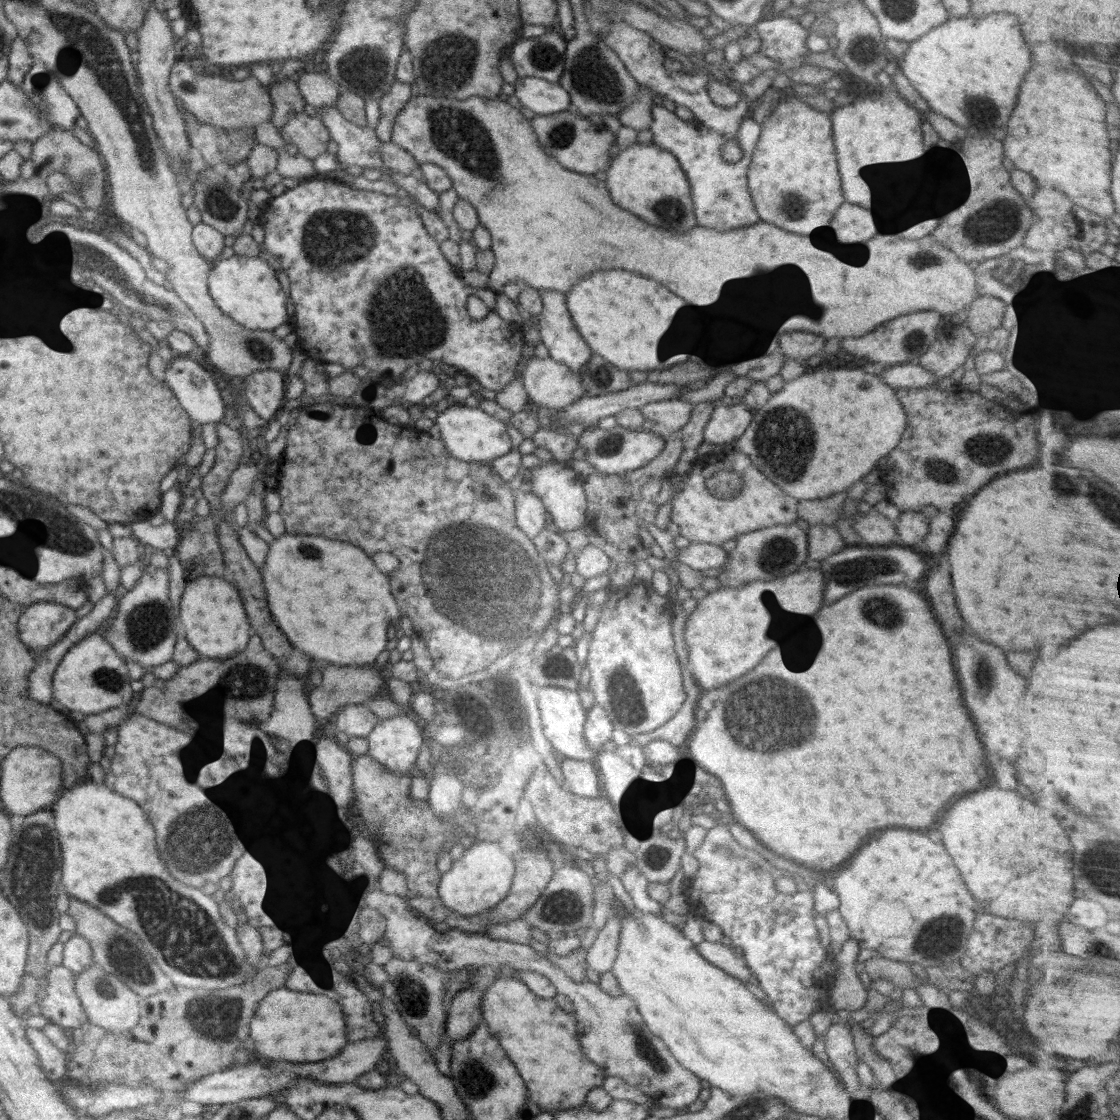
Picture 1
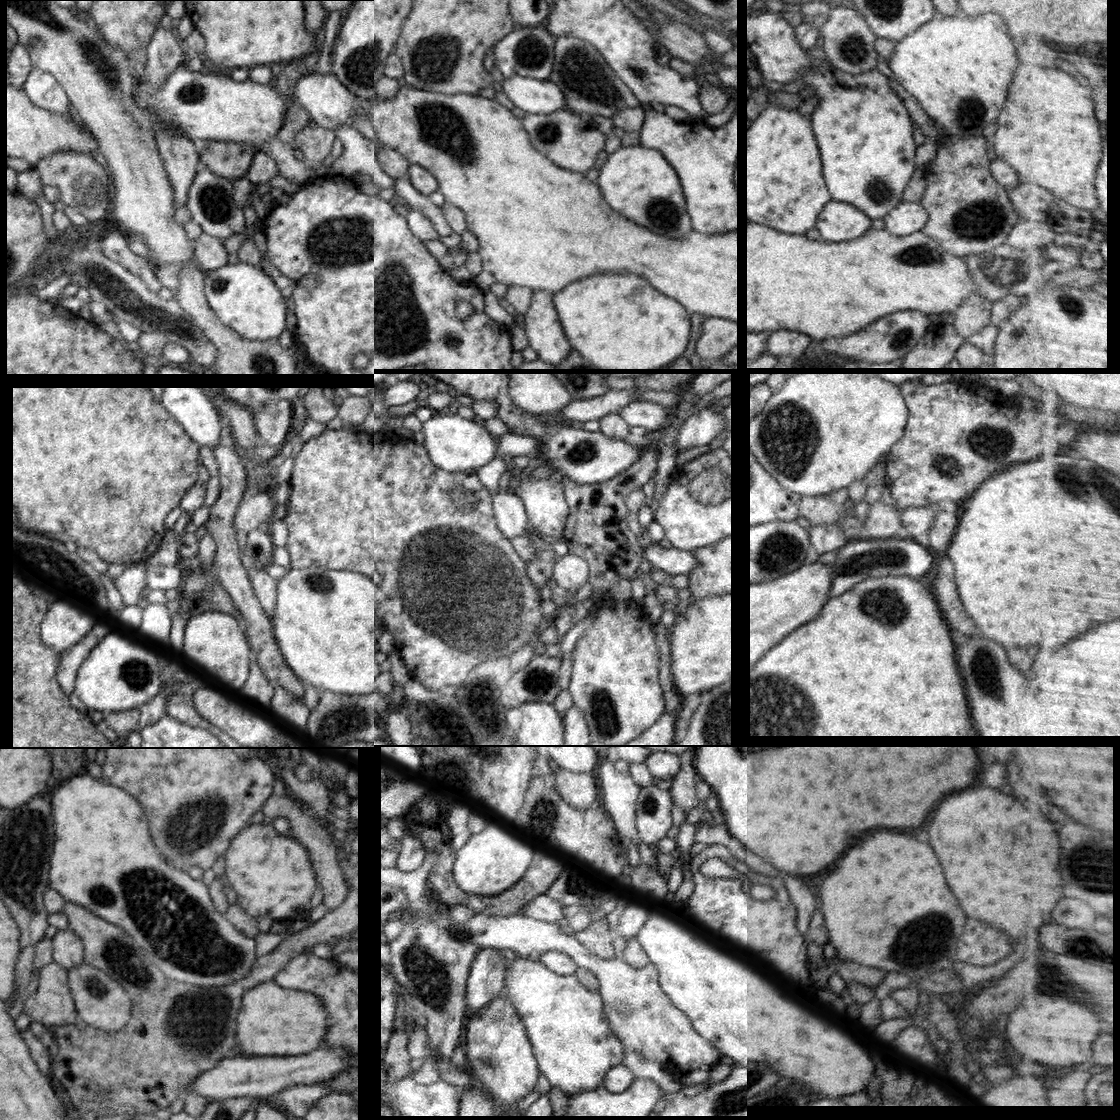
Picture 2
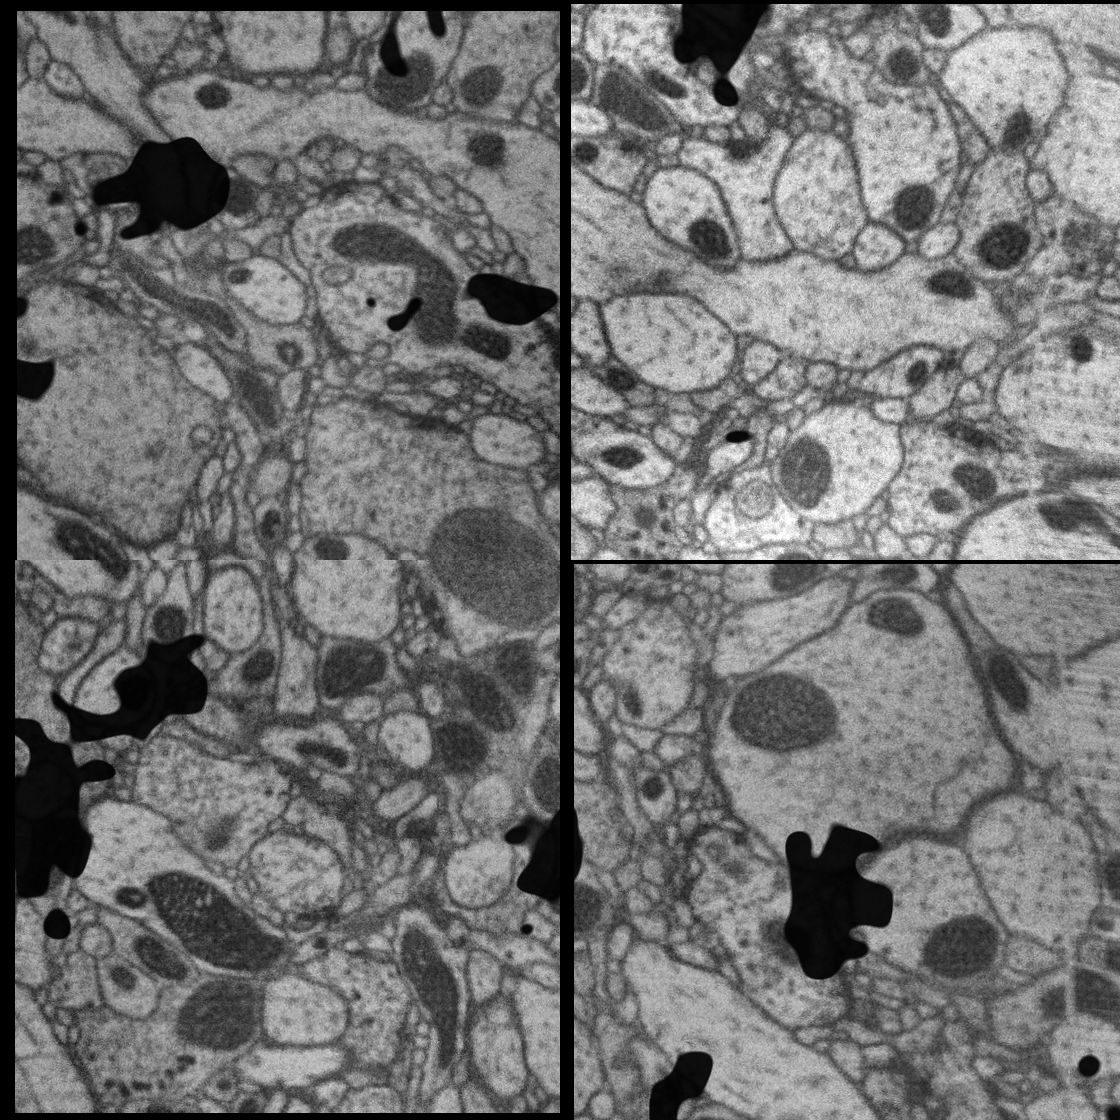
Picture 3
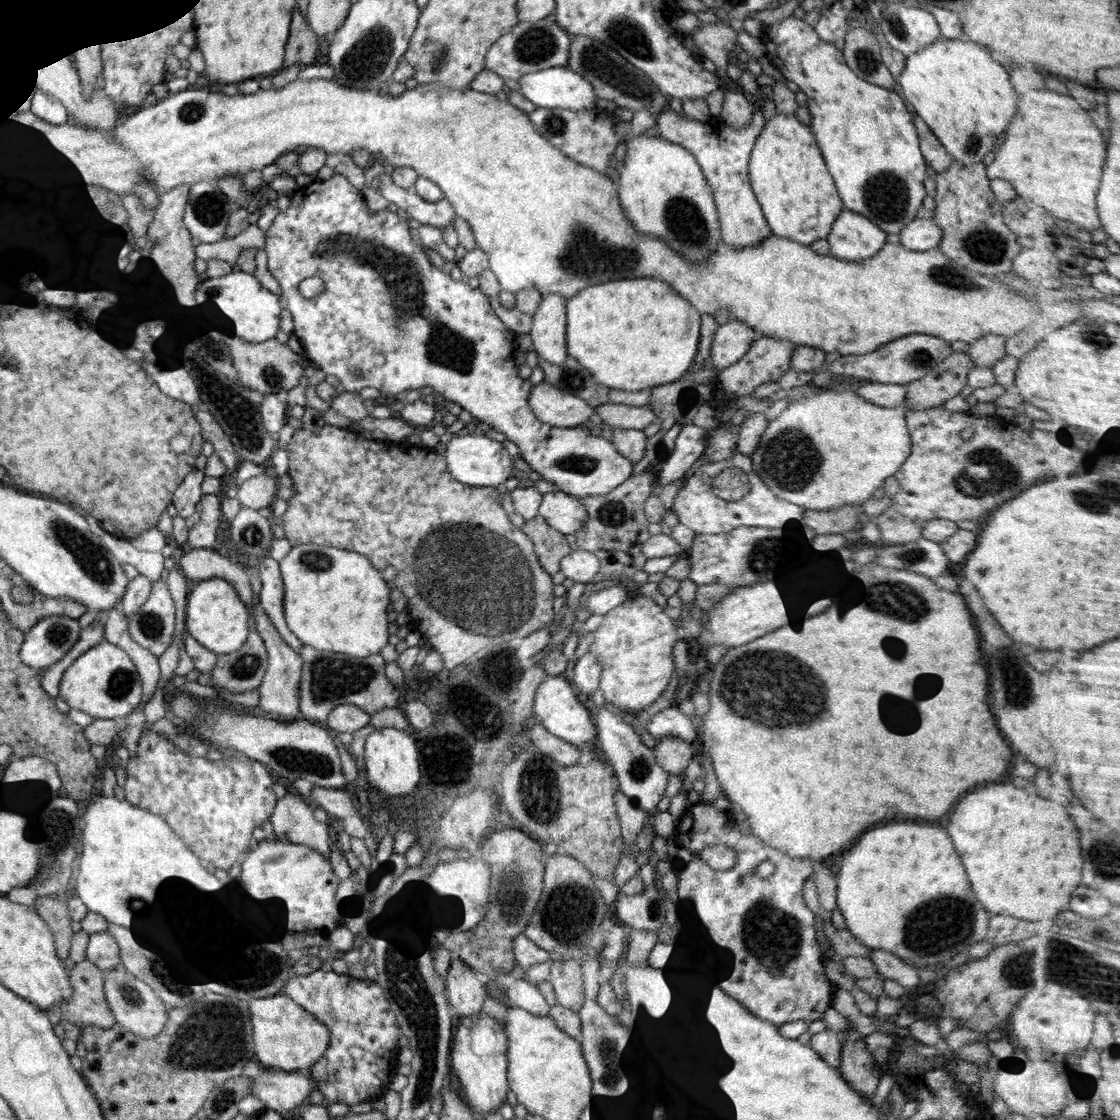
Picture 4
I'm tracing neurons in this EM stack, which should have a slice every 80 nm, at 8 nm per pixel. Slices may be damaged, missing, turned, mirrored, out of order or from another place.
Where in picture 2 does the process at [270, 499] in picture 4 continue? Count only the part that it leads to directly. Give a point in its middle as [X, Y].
[252, 514]

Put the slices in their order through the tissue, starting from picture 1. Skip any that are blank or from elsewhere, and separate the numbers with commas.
1, 2, 3, 4

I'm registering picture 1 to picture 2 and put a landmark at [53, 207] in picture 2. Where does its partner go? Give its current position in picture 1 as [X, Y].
[53, 195]

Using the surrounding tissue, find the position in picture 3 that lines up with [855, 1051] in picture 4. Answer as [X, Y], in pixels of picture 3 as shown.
[880, 1065]

